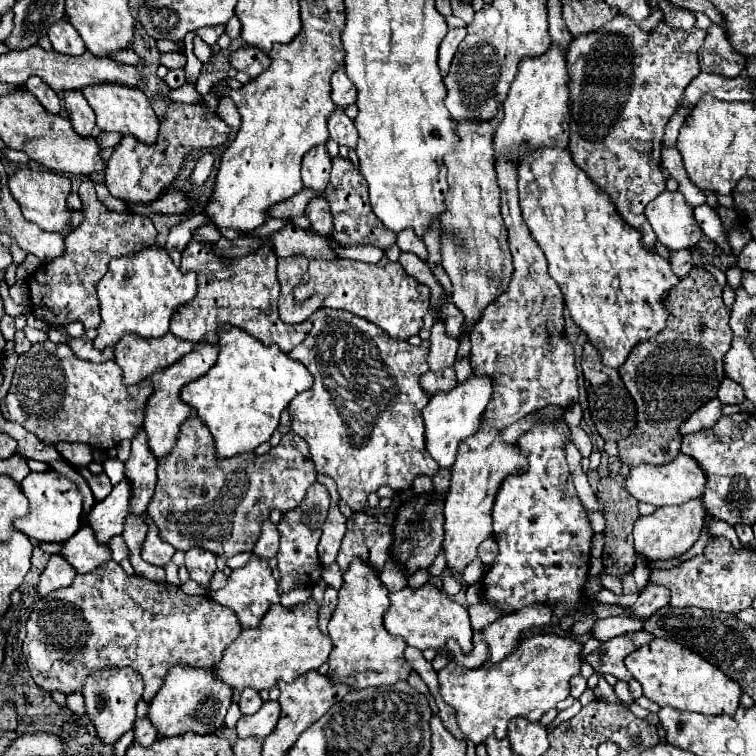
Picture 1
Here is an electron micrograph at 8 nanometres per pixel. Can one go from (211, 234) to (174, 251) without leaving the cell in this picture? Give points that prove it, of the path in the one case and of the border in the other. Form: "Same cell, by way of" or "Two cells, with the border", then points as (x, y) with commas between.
Two cells, with the border (194, 237), (194, 233), (199, 228), (201, 228), (201, 226), (206, 226), (207, 224), (212, 223)

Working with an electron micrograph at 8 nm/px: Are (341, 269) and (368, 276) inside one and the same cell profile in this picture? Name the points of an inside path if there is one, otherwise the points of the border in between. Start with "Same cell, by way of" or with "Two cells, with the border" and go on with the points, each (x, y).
Same cell, by way of (354, 273)

